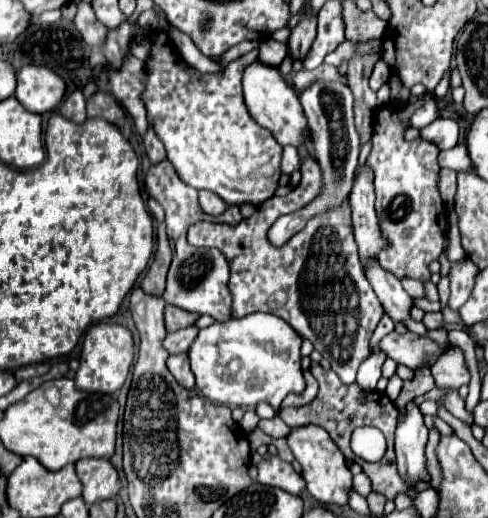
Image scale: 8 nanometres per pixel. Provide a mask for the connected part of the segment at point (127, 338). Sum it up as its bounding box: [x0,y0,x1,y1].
[76,323,134,395]

